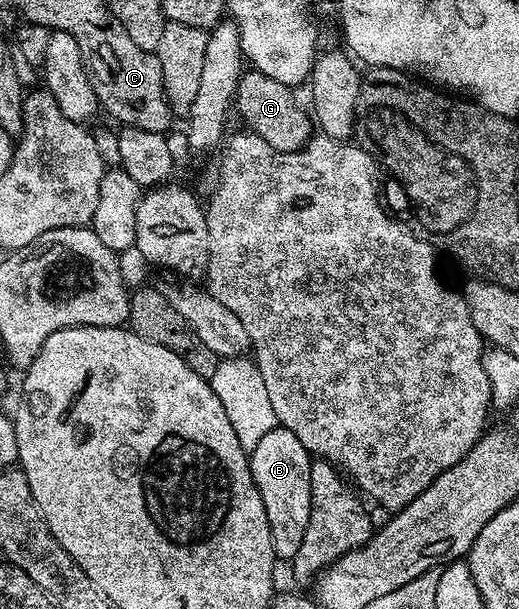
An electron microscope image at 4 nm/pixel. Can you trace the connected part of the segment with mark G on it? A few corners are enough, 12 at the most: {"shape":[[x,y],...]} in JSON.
{"shape":[[255,70],[236,87],[247,131],[279,152],[314,135],[289,85]]}

